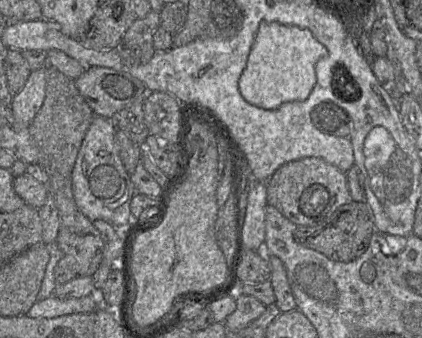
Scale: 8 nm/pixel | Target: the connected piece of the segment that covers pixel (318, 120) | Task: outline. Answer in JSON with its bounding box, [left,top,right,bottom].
[310,101,352,138]

